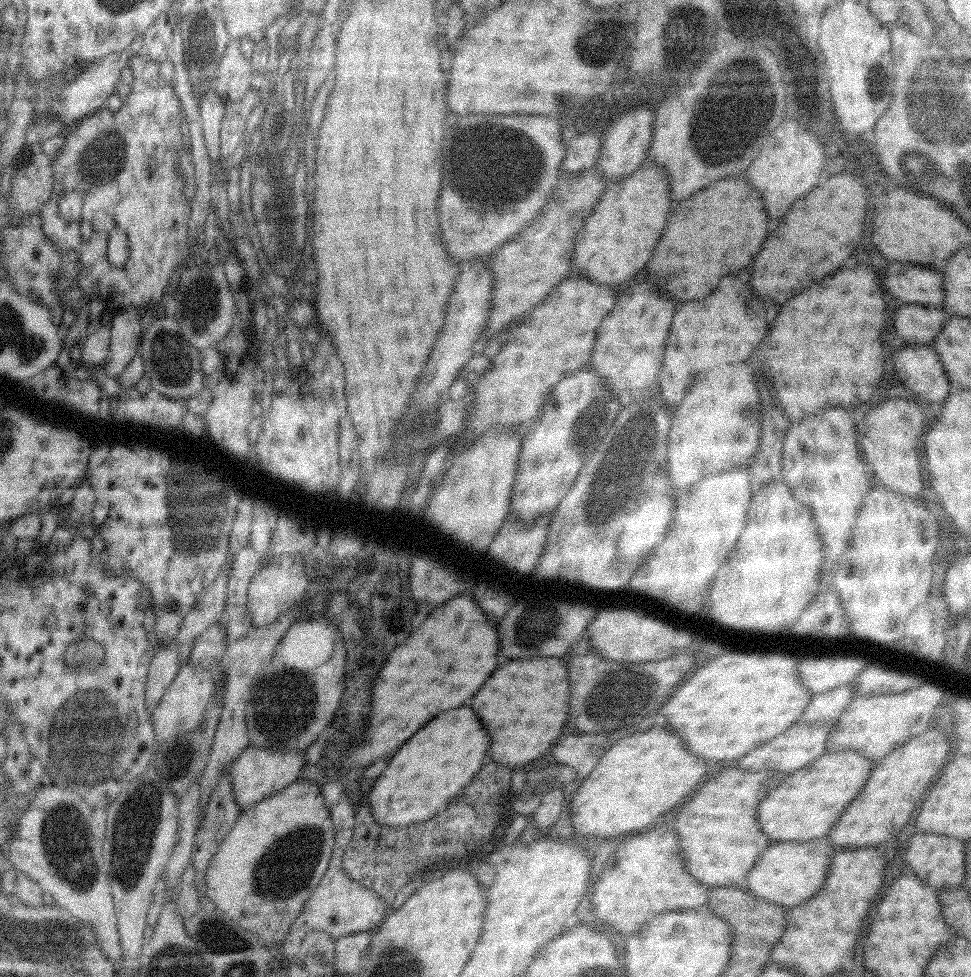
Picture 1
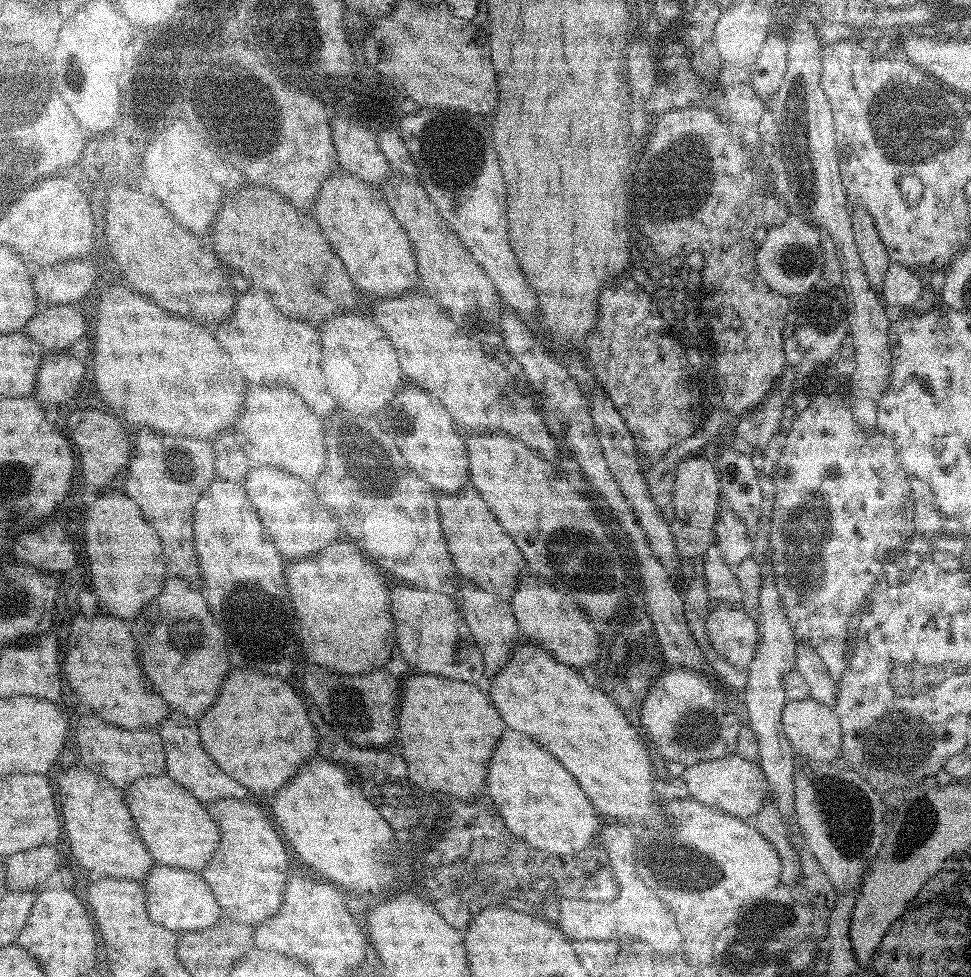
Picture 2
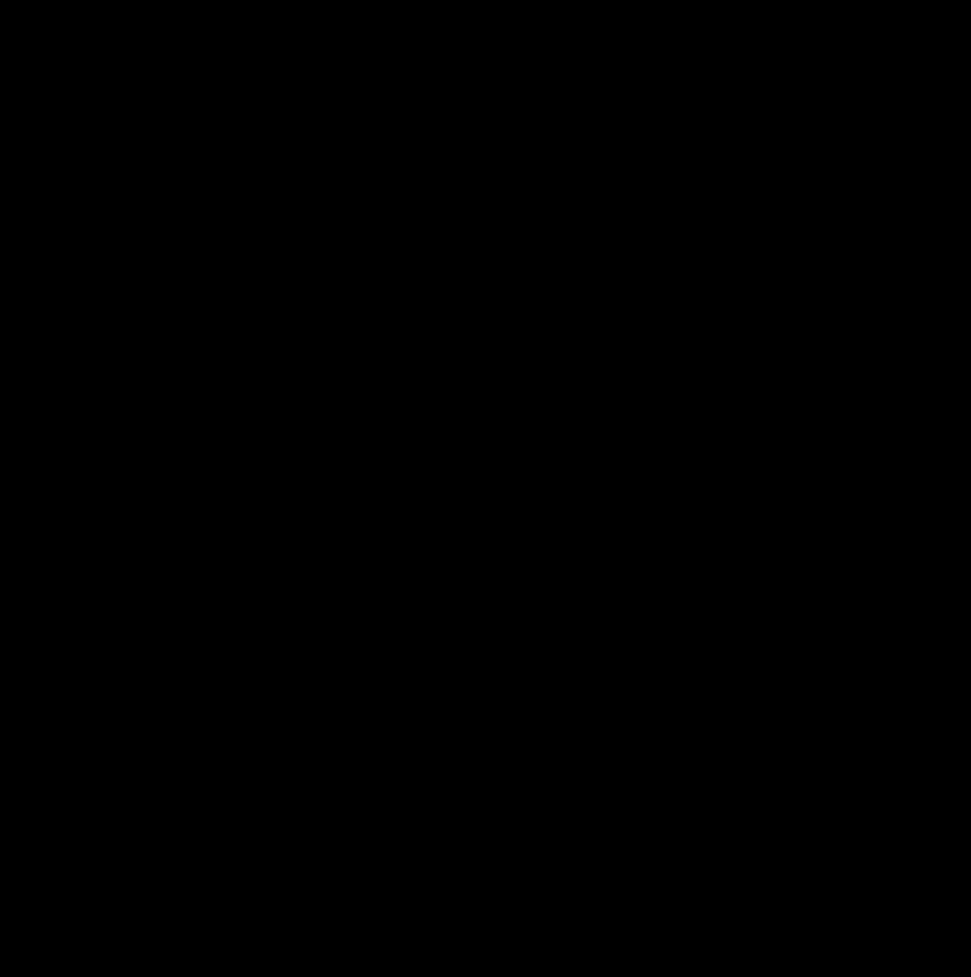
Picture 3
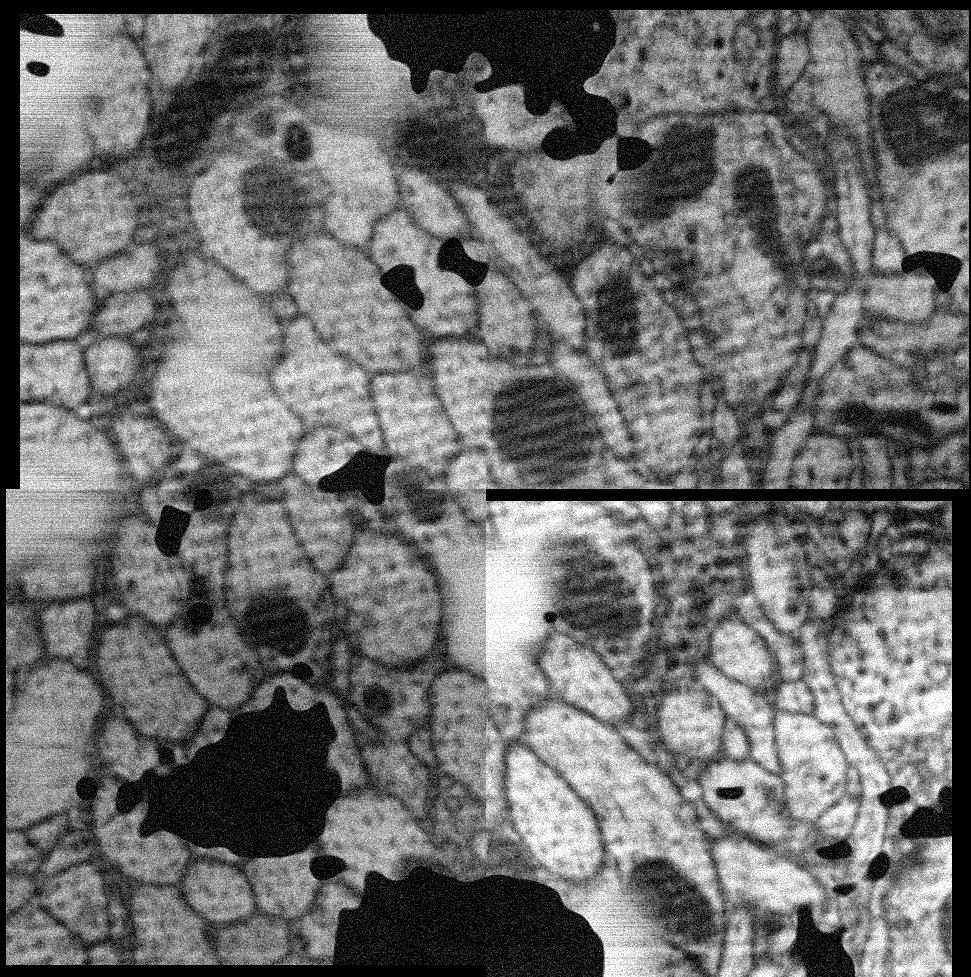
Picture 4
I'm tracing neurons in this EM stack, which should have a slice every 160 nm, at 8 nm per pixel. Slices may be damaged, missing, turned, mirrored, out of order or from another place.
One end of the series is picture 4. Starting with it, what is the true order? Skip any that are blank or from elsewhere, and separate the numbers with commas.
4, 2, 1

